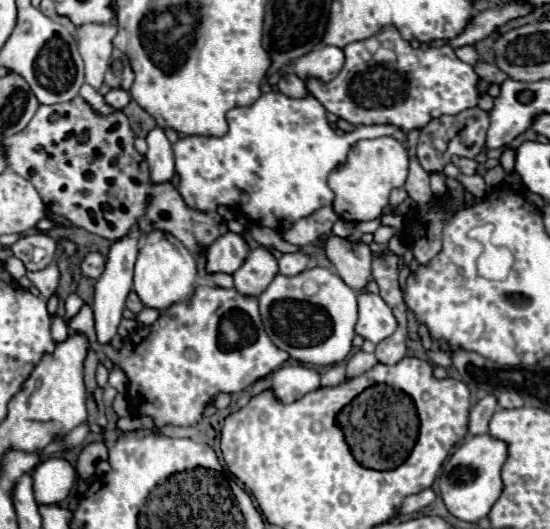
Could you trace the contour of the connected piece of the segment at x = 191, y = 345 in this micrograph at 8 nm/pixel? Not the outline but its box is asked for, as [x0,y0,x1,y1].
[69,287,289,427]

